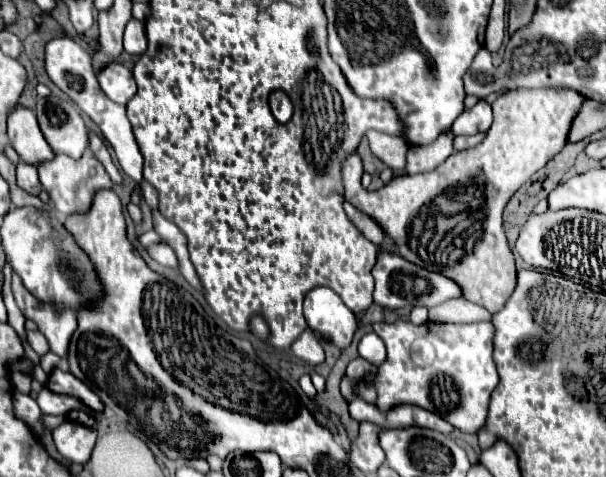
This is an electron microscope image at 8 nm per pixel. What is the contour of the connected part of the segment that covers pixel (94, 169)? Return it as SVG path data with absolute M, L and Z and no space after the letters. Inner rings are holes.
M87 150L79 160L73 160L65 154L57 154L51 162L39 166L39 180L43 188L49 192L49 198L61 216L69 216L73 212L85 212L89 208L91 196L97 190L113 186L109 174L101 166L101 162L91 154L91 150Z

